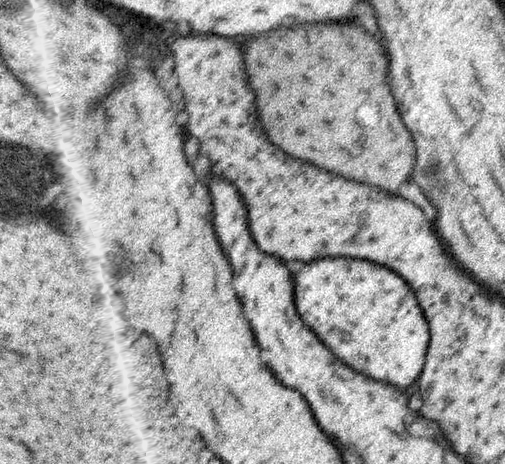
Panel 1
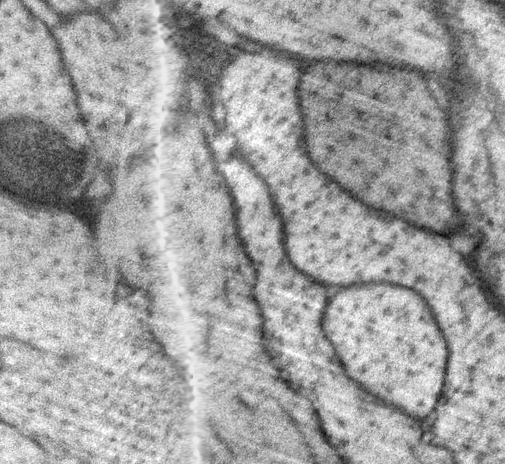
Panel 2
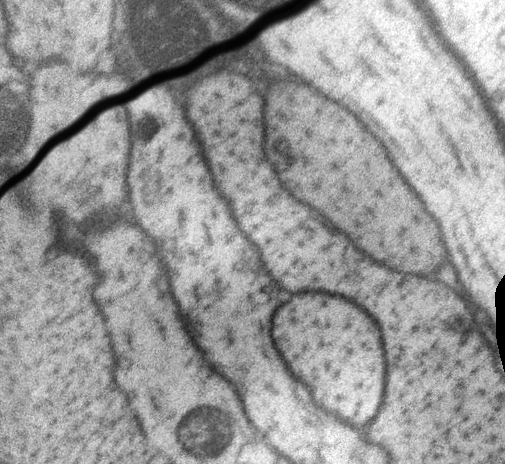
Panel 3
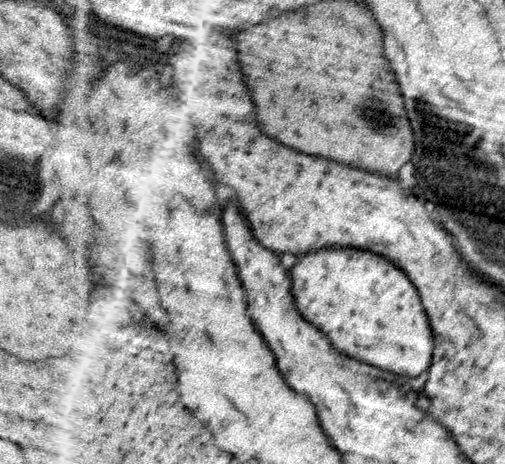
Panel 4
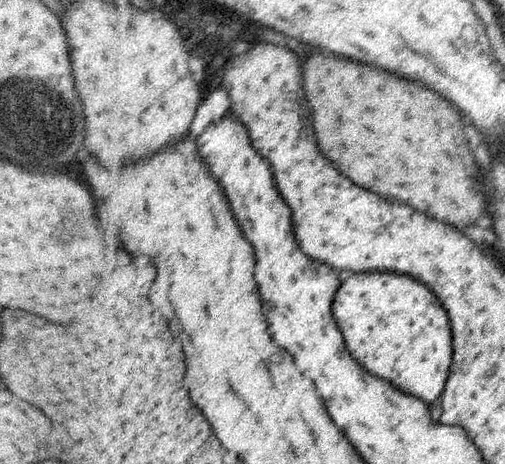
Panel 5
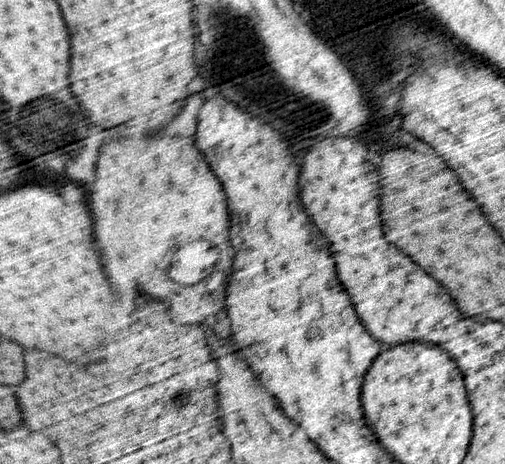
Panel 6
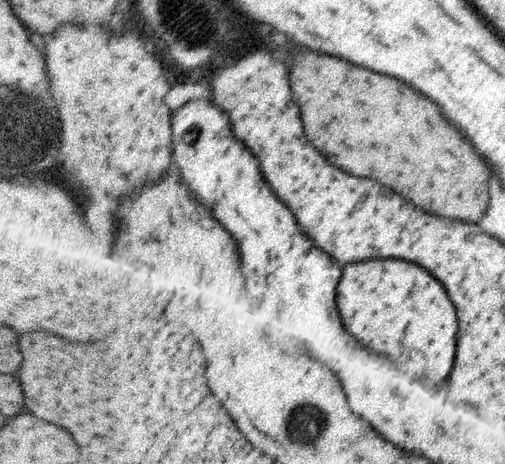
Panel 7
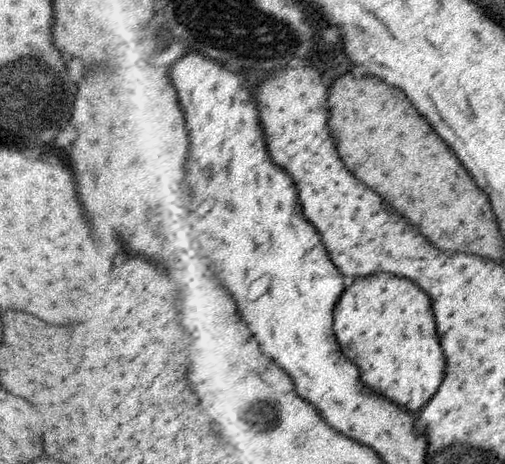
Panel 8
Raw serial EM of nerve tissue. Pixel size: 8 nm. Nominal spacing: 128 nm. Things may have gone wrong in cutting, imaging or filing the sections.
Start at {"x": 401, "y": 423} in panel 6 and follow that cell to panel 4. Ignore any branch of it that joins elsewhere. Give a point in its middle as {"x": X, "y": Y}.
{"x": 371, "y": 310}

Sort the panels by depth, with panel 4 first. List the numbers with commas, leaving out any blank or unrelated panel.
4, 1, 2, 5, 7, 3, 8, 6

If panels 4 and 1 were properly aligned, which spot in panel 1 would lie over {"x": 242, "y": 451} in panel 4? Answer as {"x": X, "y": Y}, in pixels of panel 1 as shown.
{"x": 236, "y": 451}

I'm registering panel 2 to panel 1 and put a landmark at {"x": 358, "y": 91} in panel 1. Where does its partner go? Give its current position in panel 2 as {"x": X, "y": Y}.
{"x": 399, "y": 115}

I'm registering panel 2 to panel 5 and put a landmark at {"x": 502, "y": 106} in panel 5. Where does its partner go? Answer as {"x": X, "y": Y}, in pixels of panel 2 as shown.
{"x": 504, "y": 131}

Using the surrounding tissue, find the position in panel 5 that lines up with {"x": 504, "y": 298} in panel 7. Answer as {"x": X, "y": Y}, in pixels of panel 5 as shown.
{"x": 504, "y": 331}

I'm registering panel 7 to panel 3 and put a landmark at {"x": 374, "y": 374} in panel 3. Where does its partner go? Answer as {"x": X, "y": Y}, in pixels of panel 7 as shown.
{"x": 446, "y": 335}

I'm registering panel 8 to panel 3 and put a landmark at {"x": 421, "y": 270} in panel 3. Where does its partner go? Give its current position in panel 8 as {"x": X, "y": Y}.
{"x": 475, "y": 244}

